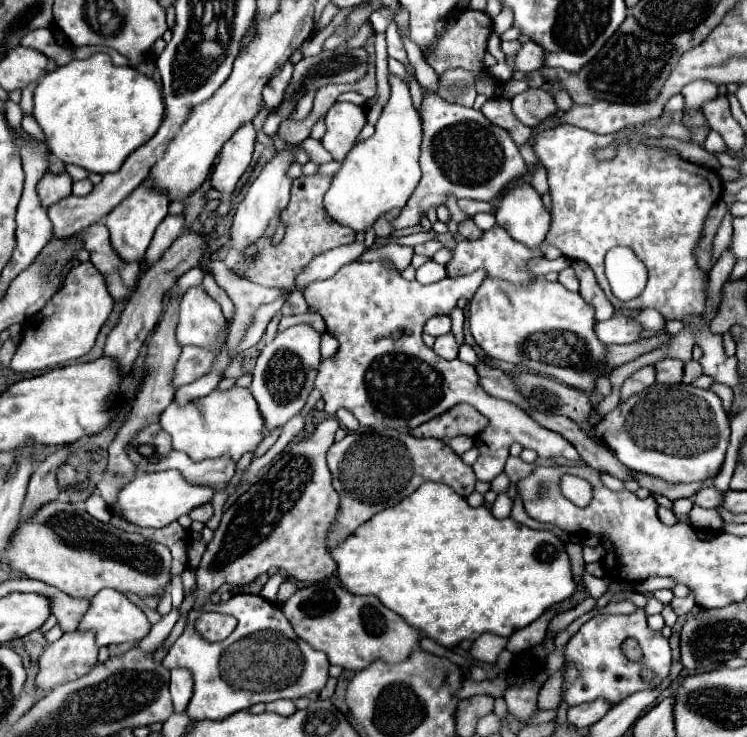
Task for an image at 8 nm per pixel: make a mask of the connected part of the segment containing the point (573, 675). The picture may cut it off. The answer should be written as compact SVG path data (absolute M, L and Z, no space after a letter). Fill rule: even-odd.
M638 609L630 615L598 615L586 621L580 631L564 645L564 701L568 705L580 705L586 701L606 699L610 705L624 701L632 693L658 687L670 673L672 655L668 639L646 625L644 609ZM626 637L634 637L644 653L640 661L630 661L622 653L622 641ZM644 667L654 669L656 677L650 683L644 683L640 671ZM574 689L574 701L570 701Z

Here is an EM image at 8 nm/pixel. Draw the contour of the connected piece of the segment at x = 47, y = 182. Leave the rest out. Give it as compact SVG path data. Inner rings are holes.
M46 173L38 183L38 195L44 207L50 207L52 203L60 201L62 197L68 197L72 189L72 179L68 173Z

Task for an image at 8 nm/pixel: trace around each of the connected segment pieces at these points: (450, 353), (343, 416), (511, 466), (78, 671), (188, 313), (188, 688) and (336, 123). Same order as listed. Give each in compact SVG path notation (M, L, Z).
M452 333L436 337L436 343L434 343L432 349L434 349L436 355L440 355L442 359L448 359L448 361L458 357L458 343L456 343L456 339L454 339Z
M338 409L334 417L340 421L342 427L346 427L346 429L350 429L350 431L356 431L356 429L360 427L360 423L352 417L352 413L350 413L348 409Z
M508 457L506 461L506 467L504 467L504 473L508 475L510 479L510 487L508 489L508 495L512 501L515 501L517 491L516 483L524 477L528 477L536 467L540 467L540 457L534 461L534 463L524 463L520 457Z
M92 631L64 633L58 641L48 645L40 657L40 671L36 677L38 689L48 691L86 675L98 663L96 657L98 645Z
M192 287L180 301L180 317L176 341L180 347L194 345L208 351L218 351L226 339L228 321L220 305L204 293L202 287Z
M172 669L170 671L170 693L174 701L174 711L176 713L186 713L186 705L192 699L192 675L186 669Z
M334 103L326 113L326 133L320 139L326 151L332 153L336 161L344 159L354 145L356 135L366 125L366 113L354 103Z

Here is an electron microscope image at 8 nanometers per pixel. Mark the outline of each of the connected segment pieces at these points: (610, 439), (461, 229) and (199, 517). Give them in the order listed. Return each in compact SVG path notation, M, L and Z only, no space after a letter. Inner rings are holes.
M654 383L646 391L636 393L624 403L618 403L608 415L594 427L594 437L610 447L610 451L632 471L662 477L672 483L692 483L712 477L724 463L726 447L730 443L730 421L722 409L720 397L712 391L698 389L694 385L660 385Z
M464 221L458 225L458 233L464 237L464 239L480 239L482 237L482 229L478 229L474 225L474 221Z
M210 503L200 505L200 507L196 507L196 509L190 511L190 519L194 519L194 521L202 521L202 523L206 523L212 515L214 515L214 507L212 507Z

